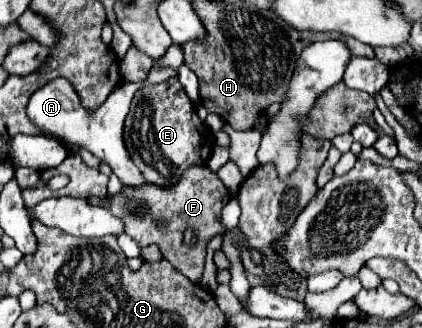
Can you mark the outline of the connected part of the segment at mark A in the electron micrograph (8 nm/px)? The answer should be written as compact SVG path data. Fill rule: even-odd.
M52 79L30 95L26 115L40 129L42 135L54 137L68 151L76 147L88 149L94 157L108 163L114 175L118 175L118 179L124 185L140 185L144 183L144 177L140 175L138 167L132 163L124 145L124 119L128 115L130 101L140 87L142 87L140 83L128 83L128 81L120 83L96 111L86 111L76 89L72 87L72 83L68 83L68 79ZM94 117L96 117L96 123L94 123Z

